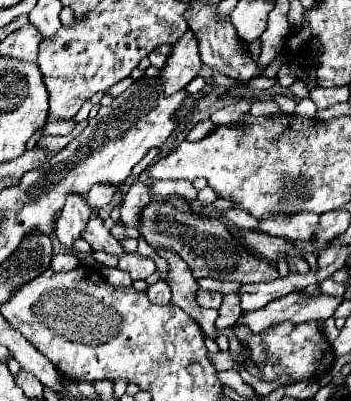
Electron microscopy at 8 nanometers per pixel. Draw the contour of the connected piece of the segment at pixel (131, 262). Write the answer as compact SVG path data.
M127 253L119 259L119 265L117 265L121 271L127 271L131 273L133 281L137 279L147 279L149 275L155 273L155 263L151 259L145 259L137 253Z

